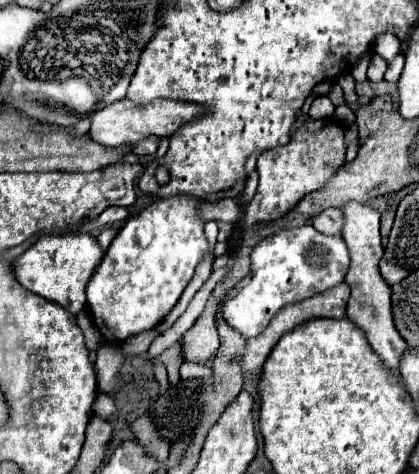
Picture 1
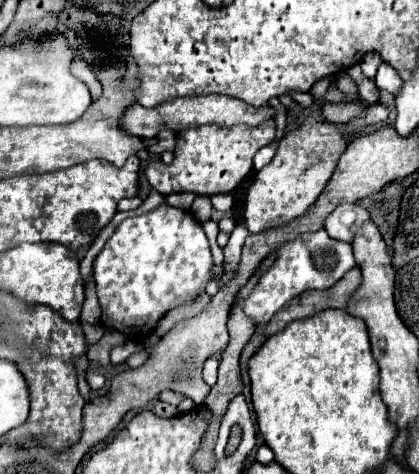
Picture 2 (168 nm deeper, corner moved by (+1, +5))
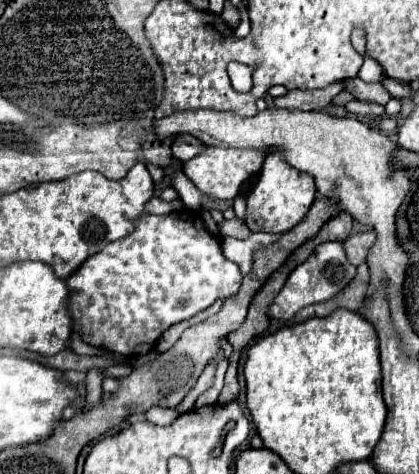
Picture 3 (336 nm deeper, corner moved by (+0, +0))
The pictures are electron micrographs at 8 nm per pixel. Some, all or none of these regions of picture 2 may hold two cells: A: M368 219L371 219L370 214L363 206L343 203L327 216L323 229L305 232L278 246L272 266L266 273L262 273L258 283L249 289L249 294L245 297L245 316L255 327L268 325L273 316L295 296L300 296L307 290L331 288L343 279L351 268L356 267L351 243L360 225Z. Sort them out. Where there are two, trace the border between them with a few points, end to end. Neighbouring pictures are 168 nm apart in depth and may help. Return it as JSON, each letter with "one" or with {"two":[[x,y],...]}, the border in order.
{"A":{"two":[[322,229],[332,238],[350,243]]}}

